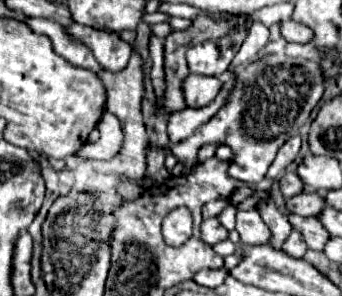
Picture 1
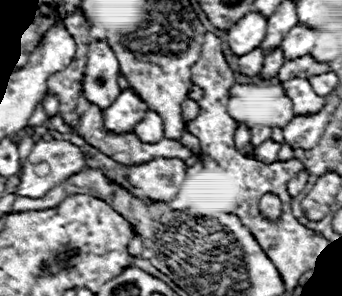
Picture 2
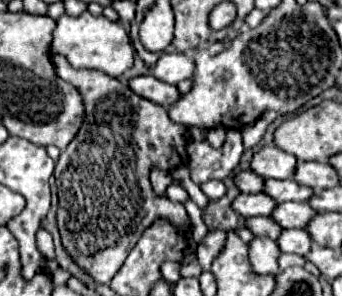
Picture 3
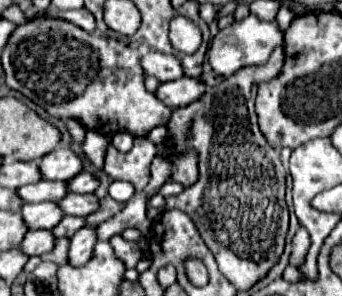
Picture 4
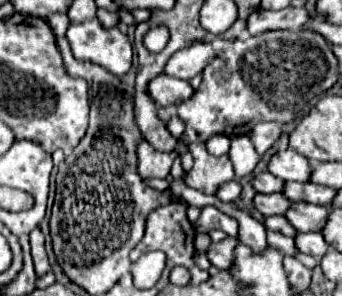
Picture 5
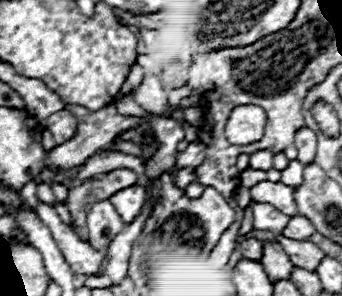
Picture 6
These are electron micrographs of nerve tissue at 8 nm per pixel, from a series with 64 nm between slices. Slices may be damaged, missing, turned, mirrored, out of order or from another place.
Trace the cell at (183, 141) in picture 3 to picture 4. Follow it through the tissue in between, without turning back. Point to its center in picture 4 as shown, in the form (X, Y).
(238, 205)

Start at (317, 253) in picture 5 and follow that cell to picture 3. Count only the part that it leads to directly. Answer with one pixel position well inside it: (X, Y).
(293, 241)

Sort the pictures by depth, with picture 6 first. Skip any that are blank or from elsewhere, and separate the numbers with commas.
6, 1, 2, 5, 4, 3

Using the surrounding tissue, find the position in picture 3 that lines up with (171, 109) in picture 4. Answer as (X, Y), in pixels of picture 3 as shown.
(170, 109)

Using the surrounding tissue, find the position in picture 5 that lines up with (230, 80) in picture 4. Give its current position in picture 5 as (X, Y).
(111, 80)

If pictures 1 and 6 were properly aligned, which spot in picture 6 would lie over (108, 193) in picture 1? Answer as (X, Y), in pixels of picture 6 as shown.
(188, 73)

